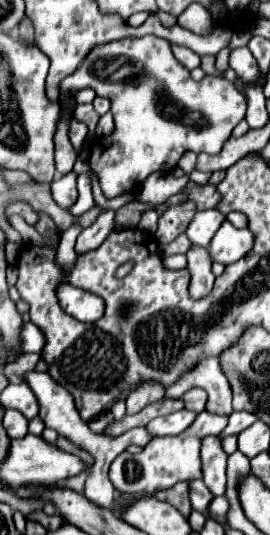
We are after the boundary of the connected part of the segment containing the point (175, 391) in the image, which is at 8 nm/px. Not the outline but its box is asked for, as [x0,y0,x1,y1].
[166,356,232,416]

